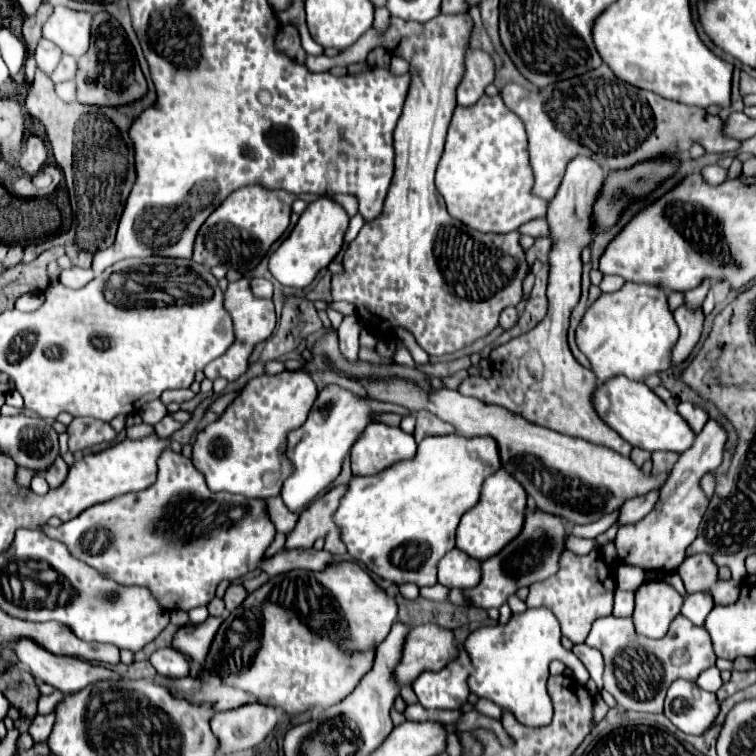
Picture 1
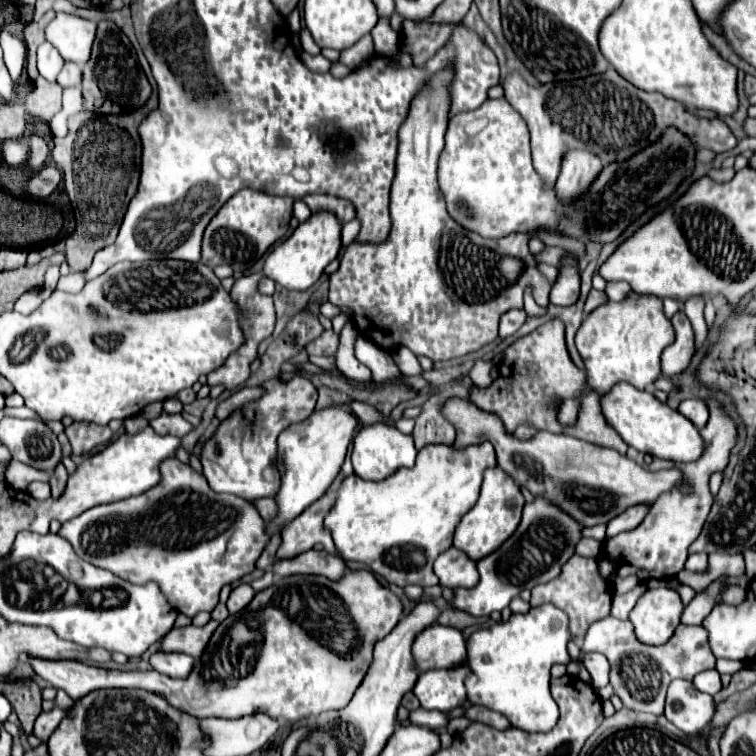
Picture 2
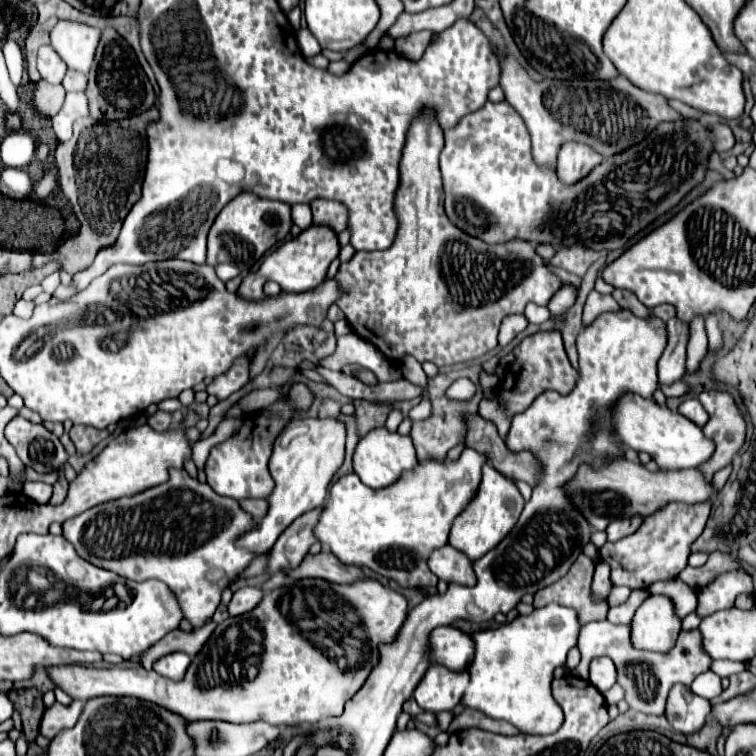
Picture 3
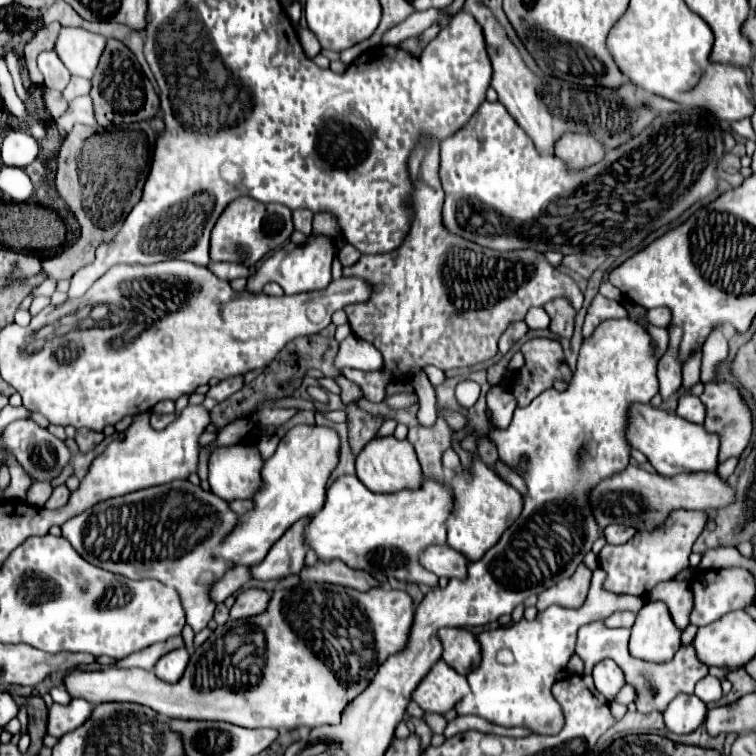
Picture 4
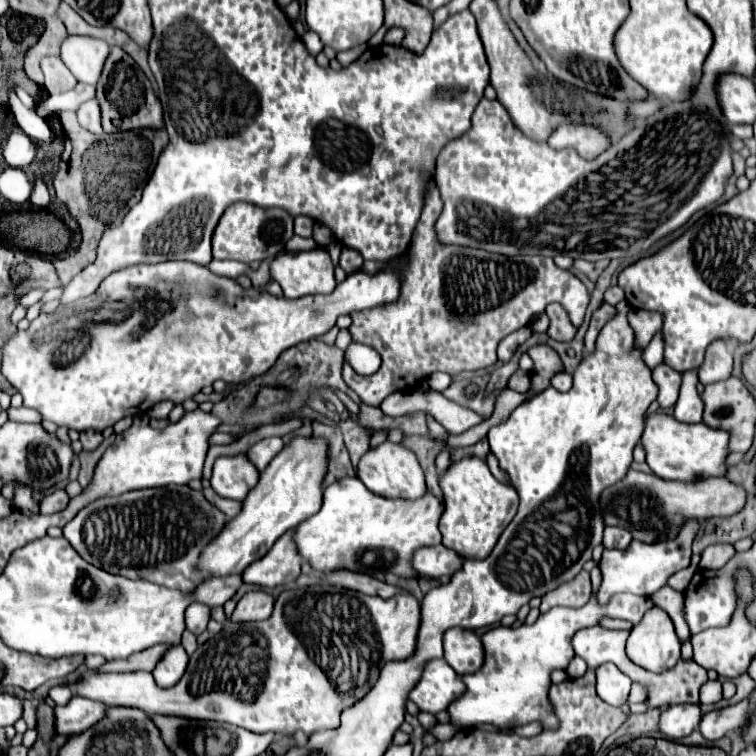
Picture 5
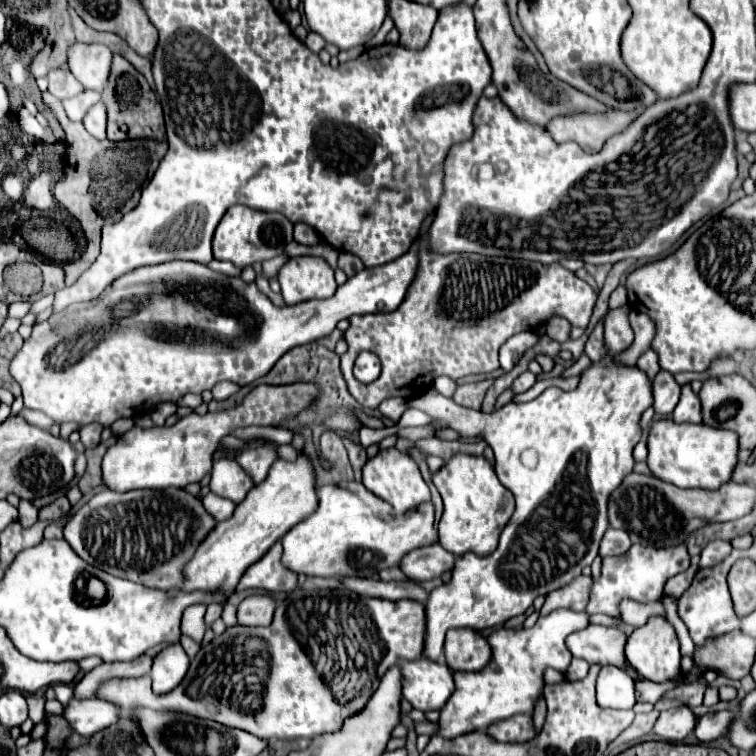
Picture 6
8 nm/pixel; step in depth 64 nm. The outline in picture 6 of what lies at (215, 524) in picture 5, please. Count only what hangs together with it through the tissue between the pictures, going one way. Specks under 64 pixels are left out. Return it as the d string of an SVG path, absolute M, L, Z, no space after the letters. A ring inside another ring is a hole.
M182 488L130 490L124 494L102 490L78 508L64 526L64 538L88 564L150 588L178 588L184 584L184 564L194 556L216 520L202 508L198 496Z

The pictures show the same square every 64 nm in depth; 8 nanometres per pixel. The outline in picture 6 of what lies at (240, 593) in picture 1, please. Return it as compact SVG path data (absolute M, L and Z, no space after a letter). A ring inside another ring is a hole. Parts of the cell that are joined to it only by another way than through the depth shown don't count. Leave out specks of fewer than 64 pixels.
M248 596L238 606L238 624L242 626L268 626L272 622L272 614L276 610L276 602L270 596Z

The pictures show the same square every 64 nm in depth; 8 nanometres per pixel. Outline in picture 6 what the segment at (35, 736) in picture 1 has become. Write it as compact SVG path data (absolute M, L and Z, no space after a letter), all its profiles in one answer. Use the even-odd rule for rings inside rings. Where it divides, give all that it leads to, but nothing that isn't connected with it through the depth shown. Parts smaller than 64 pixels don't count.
M72 698L64 708L64 718L70 728L80 736L92 736L110 724L116 724L120 716L118 706L106 700L76 700Z

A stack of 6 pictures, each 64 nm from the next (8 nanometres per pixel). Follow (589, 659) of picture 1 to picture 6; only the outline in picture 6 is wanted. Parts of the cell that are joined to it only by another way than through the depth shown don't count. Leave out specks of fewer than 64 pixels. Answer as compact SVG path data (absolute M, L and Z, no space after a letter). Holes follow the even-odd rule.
M602 666L596 684L598 704L604 708L626 710L634 706L634 680L616 666Z

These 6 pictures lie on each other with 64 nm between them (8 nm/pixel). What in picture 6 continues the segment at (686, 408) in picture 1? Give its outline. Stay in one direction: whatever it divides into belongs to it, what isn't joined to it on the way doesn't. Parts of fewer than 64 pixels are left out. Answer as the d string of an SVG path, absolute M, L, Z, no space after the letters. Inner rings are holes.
M690 384L682 386L682 396L678 406L672 412L674 422L692 422L700 424L702 422L702 412L700 412L700 398L692 392Z

